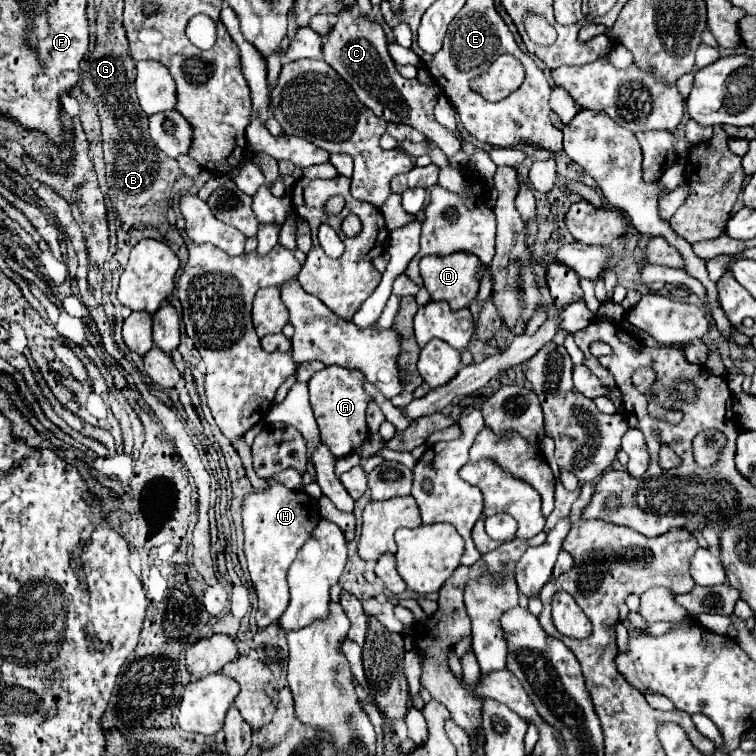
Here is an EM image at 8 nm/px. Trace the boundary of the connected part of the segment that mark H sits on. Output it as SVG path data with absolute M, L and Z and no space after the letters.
M268 478L266 482L268 482L266 490L262 492L252 490L250 494L244 496L244 504L242 504L244 554L246 554L252 584L258 594L256 622L262 628L274 624L288 608L288 600L290 600L288 582L286 582L288 568L294 562L298 550L304 546L306 538L310 538L310 532L320 522L318 504L306 492L290 490L272 478Z

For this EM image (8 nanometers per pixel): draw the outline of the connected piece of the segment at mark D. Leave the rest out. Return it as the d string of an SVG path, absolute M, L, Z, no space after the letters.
M470 252L424 256L420 274L432 300L446 300L452 310L466 308L478 294L478 258Z

